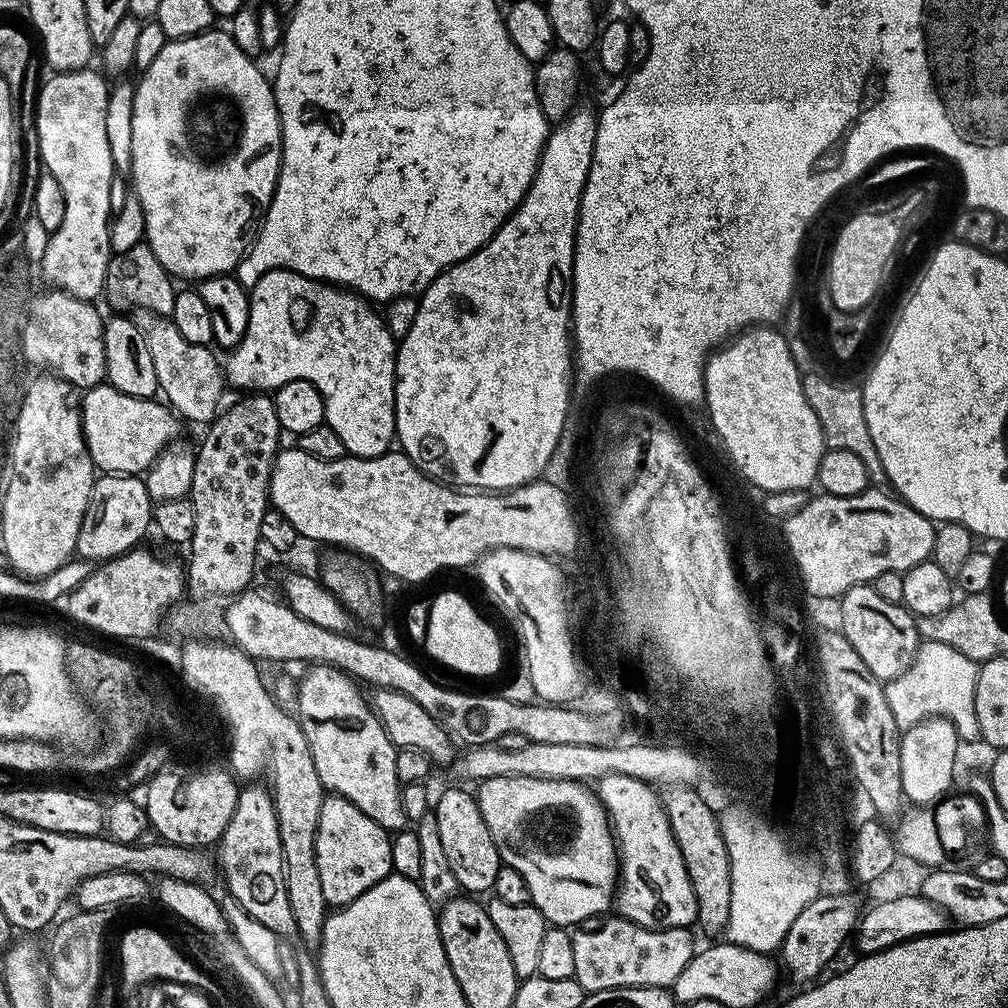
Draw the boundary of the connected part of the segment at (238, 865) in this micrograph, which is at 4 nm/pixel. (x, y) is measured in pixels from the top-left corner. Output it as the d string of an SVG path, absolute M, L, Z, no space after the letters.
M259 783L245 785L239 794L235 812L219 841L227 893L256 922L272 931L279 939L295 939L297 922L290 907L287 872L284 871L284 847L276 801L271 791Z

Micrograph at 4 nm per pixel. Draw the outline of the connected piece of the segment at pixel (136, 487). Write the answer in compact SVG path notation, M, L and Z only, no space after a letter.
M104 474L92 486L90 502L78 530L75 555L89 562L103 562L121 556L141 543L152 524L154 501L143 479L136 474Z

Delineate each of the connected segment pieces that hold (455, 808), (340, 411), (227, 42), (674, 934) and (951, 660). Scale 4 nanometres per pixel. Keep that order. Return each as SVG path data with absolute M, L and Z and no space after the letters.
M445 787L438 806L435 810L438 820L439 839L442 841L443 853L450 862L454 878L457 879L459 887L468 894L480 894L476 892L492 892L494 878L498 878L498 870L502 866L498 846L494 846L494 838L490 838L490 830L486 826L486 818L482 818L482 810L478 806L475 795L464 788Z
M285 268L270 270L262 276L250 289L250 322L242 342L237 348L227 353L228 361L223 361L222 367L229 385L236 388L248 388L244 390L275 390L286 386L291 380L305 380L319 390L324 399L324 419L342 438L342 446L346 446L349 456L361 456L362 458L374 458L389 451L396 440L396 350L398 347L397 337L390 334L385 317L375 312L373 305L347 288L335 284L326 284L323 280L311 280L309 276L303 276L297 272L291 272Z
M209 30L199 36L187 36L184 40L168 40L161 53L154 58L148 69L142 72L140 84L135 85L134 94L134 130L130 147L132 147L132 176L130 184L134 194L142 202L142 210L146 214L146 230L144 240L154 250L158 262L173 278L181 276L184 280L199 282L207 276L223 276L231 273L246 255L244 231L252 219L259 217L267 209L268 203L278 182L280 173L280 115L276 105L276 94L273 85L264 77L262 69L256 65L253 57L247 56L234 42L227 31Z
M615 918L616 920L608 920L601 928L588 928L576 930L572 932L572 941L574 942L574 978L579 982L585 993L597 992L598 990L610 990L611 988L666 988L671 989L673 982L678 978L678 974L682 974L682 970L686 970L686 966L690 962L690 958L694 955L694 947L692 948L692 932L687 928L643 928L634 922L623 918Z
M924 640L919 645L914 659L905 672L884 684L886 702L894 714L897 727L905 730L914 727L916 723L930 719L931 716L944 716L953 723L954 730L957 731L961 741L979 740L980 727L978 726L978 714L974 710L977 671L977 661L966 658L966 654L958 654L958 650L954 650L950 646L942 646L942 642Z

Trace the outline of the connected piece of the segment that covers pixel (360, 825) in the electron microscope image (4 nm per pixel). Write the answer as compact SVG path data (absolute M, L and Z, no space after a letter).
M335 794L325 795L316 831L316 861L322 895L326 897L329 909L345 908L366 894L366 890L393 875L391 849L392 836L385 828L378 826L374 818L366 818L366 814L362 814L362 810L358 810L358 806L346 798Z

